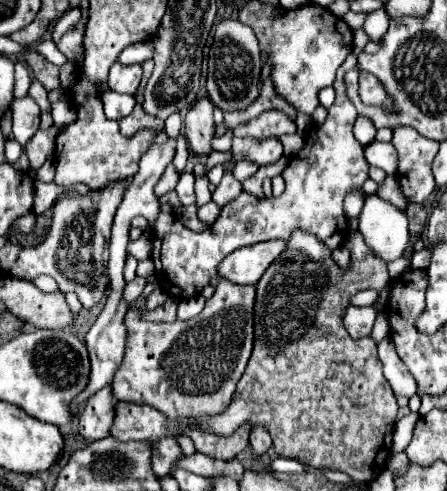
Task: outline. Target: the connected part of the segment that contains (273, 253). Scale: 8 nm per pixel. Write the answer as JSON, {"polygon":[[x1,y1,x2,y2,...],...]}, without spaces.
{"polygon":[[268,240,238,248,220,262,218,272,236,284,256,284,284,248,284,240]]}

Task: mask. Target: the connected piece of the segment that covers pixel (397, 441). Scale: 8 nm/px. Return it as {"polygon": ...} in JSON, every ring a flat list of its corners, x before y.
{"polygon":[[408,414,404,418,400,418,396,422,396,430,394,430,394,442,392,442,392,452,398,454,398,452,404,452,404,448,408,446,410,438,412,438,412,428,418,420,418,414]]}

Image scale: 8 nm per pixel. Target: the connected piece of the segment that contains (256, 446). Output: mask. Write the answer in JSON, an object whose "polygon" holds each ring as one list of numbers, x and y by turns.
{"polygon":[[256,424,250,432,250,446,256,454,264,454,268,452,268,448,272,446,272,438,268,434,268,430,262,424]]}

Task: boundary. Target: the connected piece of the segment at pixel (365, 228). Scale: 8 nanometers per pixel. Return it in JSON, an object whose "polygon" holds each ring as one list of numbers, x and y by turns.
{"polygon":[[368,196,360,212,360,228,366,246,384,262,394,261,408,244,408,220,392,204,378,196]]}

